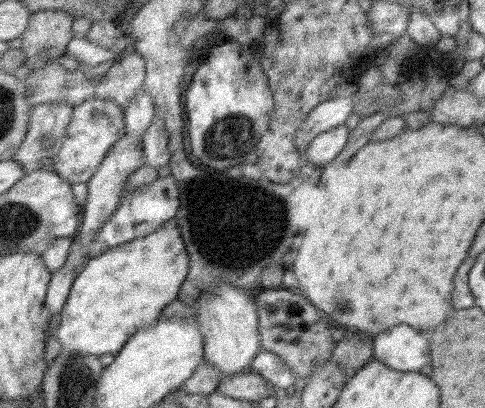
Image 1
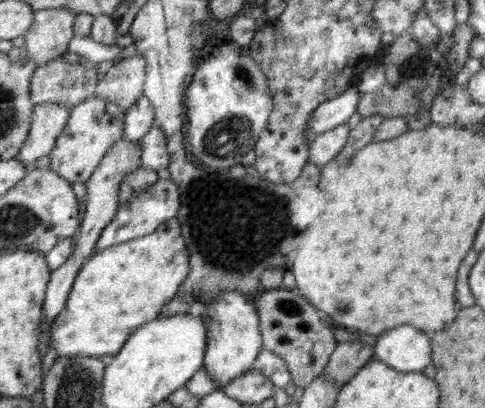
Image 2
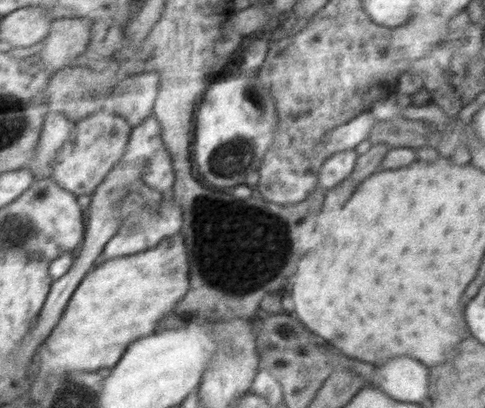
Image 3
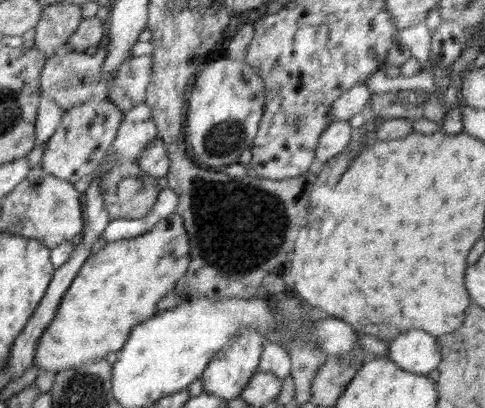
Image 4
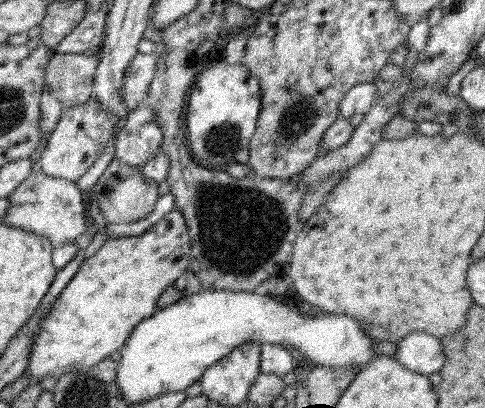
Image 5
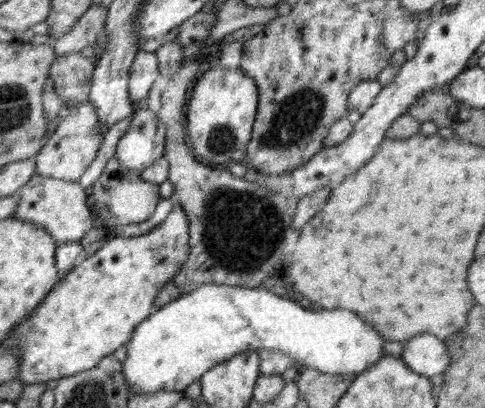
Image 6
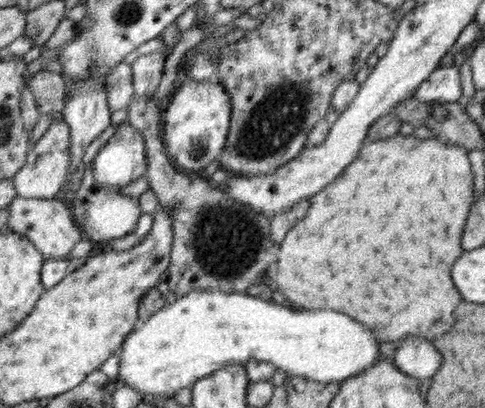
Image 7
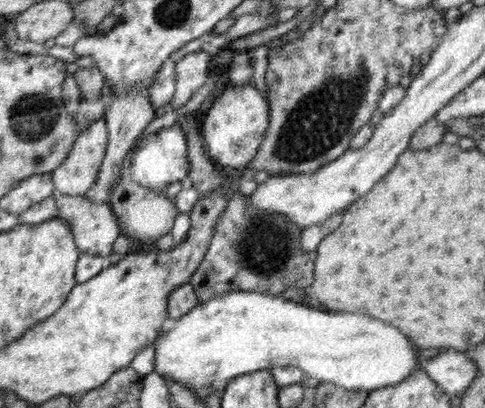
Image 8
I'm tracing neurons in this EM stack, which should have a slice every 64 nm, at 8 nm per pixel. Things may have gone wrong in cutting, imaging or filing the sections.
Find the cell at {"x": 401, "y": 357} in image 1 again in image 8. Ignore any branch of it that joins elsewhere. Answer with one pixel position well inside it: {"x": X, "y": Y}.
{"x": 454, "y": 373}

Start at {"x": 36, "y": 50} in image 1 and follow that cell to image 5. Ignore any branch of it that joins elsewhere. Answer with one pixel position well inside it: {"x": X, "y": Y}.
{"x": 62, "y": 17}

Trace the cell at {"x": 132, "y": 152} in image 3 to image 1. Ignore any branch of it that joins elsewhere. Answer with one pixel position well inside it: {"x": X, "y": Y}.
{"x": 139, "y": 114}

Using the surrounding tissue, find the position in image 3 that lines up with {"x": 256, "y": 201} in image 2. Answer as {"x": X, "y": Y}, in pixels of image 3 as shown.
{"x": 259, "y": 223}

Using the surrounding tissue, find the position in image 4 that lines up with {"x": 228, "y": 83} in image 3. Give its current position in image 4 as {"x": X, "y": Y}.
{"x": 218, "y": 63}

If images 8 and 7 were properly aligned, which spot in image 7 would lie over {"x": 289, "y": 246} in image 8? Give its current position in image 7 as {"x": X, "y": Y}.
{"x": 254, "y": 243}

